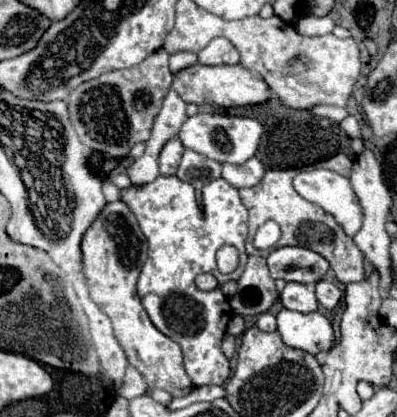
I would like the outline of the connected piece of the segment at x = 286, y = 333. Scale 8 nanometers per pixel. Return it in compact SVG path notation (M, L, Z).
M281 309L277 313L277 331L283 343L311 355L327 353L333 347L333 327L329 319L321 313L297 313Z

